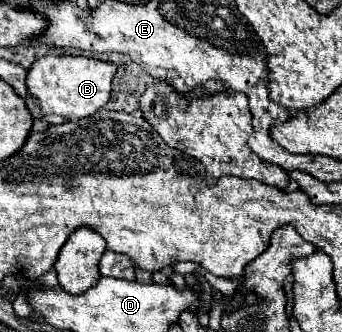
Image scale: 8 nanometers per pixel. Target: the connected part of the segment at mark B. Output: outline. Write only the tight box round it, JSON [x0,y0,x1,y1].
[28,54,116,120]

